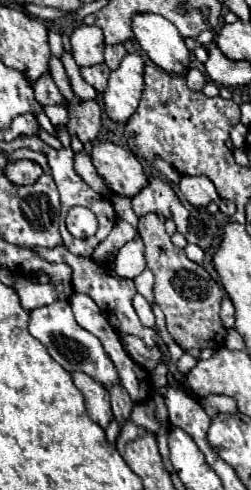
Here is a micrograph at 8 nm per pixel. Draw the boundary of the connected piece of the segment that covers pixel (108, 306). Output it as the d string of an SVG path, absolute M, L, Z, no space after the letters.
M58 245L58 247L30 247L38 257L42 257L44 261L48 263L66 263L70 265L72 269L72 287L74 291L80 291L80 293L86 293L94 299L94 303L100 307L102 315L106 317L106 321L112 325L112 329L120 335L136 335L140 337L146 347L156 347L158 345L158 331L156 329L150 329L150 327L144 327L134 311L134 305L132 305L132 299L136 295L136 287L134 287L134 281L132 279L124 279L120 275L116 275L114 269L110 267L102 267L100 263L96 261L90 261L90 259L84 259L84 257L76 257L72 255L64 245Z

